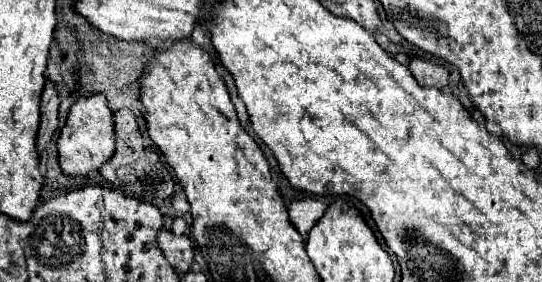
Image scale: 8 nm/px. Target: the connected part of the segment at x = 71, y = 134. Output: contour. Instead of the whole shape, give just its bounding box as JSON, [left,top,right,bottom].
[56,93,114,177]

